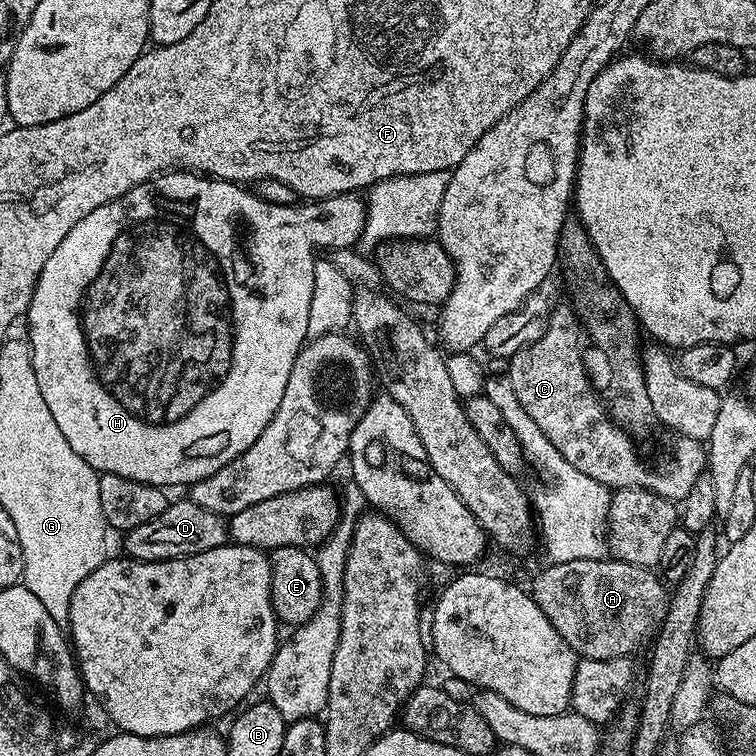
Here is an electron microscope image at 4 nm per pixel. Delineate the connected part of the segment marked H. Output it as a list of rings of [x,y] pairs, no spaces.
[[[188,170],[165,171],[114,202],[106,202],[106,206],[90,210],[90,214],[86,214],[86,218],[82,218],[82,222],[78,222],[66,238],[62,238],[58,250],[46,258],[46,266],[42,266],[26,313],[26,339],[32,347],[32,365],[34,378],[38,378],[38,390],[42,390],[42,398],[46,398],[50,414],[54,414],[54,422],[58,422],[58,430],[62,430],[66,442],[70,442],[74,454],[95,468],[97,473],[113,472],[134,482],[172,490],[175,484],[191,486],[202,478],[212,476],[254,446],[262,430],[270,426],[282,402],[282,394],[286,394],[290,370],[294,370],[294,362],[309,339],[307,322],[310,321],[314,266],[318,259],[317,253],[312,253],[312,244],[355,245],[367,213],[367,203],[355,192],[326,196],[318,206],[308,202],[299,206],[272,205],[260,200],[255,191],[233,181],[217,180]]]

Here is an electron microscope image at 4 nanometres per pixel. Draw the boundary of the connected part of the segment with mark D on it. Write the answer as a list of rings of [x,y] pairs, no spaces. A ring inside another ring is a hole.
[[[184,498],[169,503],[168,509],[158,518],[146,522],[142,526],[134,526],[134,530],[123,533],[124,548],[134,560],[177,560],[180,556],[193,556],[206,550],[214,550],[218,546],[229,543],[228,525],[225,517],[216,512],[198,506],[191,498]]]

